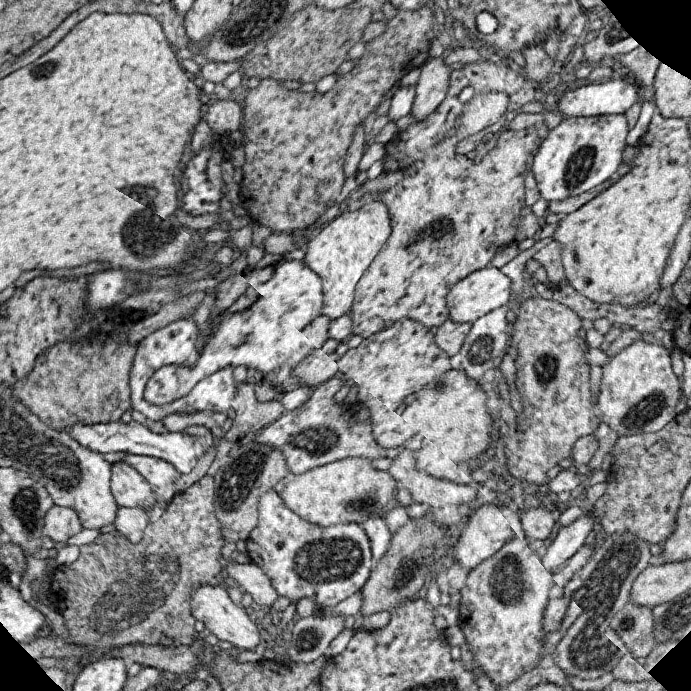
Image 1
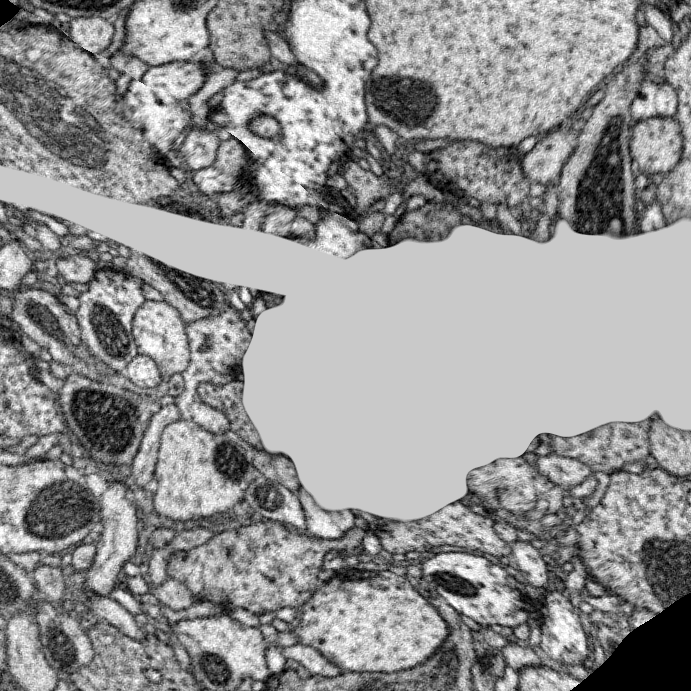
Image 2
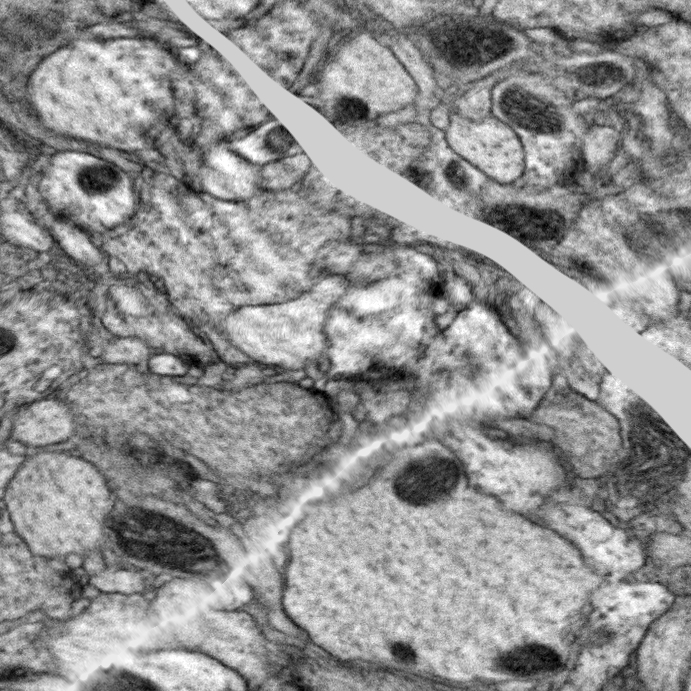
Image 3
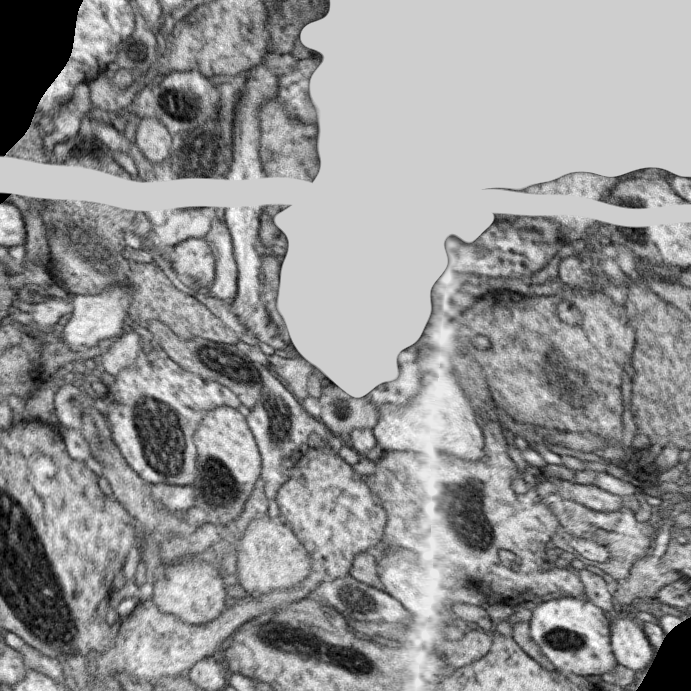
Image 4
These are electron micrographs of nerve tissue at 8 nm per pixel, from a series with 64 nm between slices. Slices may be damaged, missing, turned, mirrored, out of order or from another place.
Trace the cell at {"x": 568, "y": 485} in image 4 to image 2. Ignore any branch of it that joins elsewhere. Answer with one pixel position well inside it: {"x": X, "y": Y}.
{"x": 565, "y": 472}

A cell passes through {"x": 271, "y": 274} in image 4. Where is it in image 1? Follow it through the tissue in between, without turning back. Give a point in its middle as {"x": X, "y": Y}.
{"x": 173, "y": 423}

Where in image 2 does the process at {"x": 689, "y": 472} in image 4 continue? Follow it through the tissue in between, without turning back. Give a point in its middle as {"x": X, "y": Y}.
{"x": 671, "y": 444}

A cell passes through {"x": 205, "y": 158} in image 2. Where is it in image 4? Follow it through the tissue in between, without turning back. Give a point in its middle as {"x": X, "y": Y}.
{"x": 218, "y": 239}

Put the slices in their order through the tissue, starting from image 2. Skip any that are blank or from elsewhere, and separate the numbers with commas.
2, 3, 1, 4

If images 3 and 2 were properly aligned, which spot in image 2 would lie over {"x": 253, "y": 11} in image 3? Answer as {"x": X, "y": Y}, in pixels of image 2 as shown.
{"x": 221, "y": 613}

